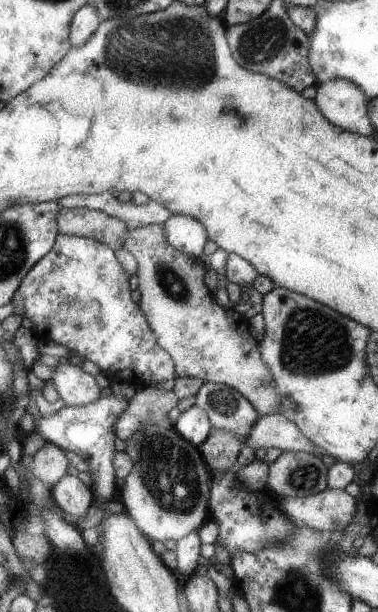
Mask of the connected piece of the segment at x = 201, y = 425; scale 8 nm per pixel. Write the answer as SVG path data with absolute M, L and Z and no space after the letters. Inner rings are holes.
M196 405L182 412L178 420L174 422L173 428L179 431L183 439L195 446L203 445L214 429L206 412Z

